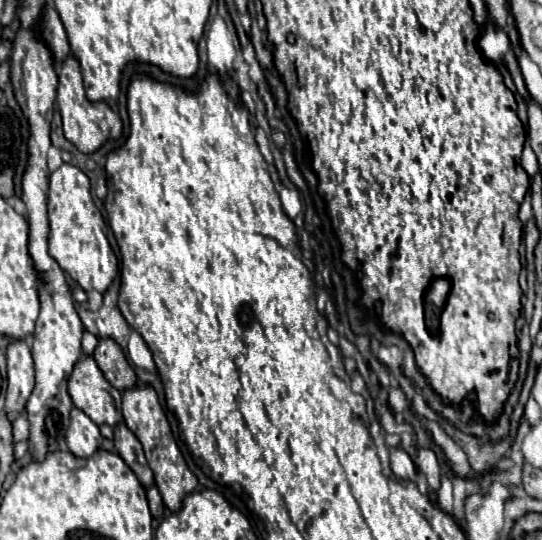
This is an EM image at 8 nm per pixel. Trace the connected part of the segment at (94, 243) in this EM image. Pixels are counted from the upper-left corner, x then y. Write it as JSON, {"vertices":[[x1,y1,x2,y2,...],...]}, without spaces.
{"vertices":[[62,164,56,172,50,174,48,222,50,222,48,254,86,292,96,290,104,294,118,276,118,258,114,256,108,238,102,232,104,230,102,212,96,208,90,196,90,180,80,168,72,164]]}

